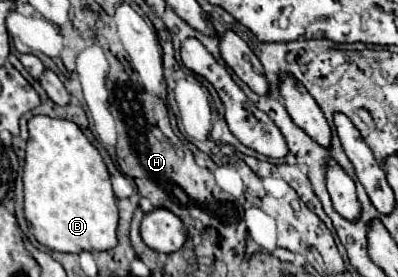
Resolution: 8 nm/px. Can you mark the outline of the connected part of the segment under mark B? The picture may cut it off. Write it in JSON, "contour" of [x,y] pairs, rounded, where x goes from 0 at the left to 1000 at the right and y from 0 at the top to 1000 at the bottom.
{"contour":[[[83,419],[63,542],[63,787],[98,881],[138,910],[279,903],[294,881],[294,715],[244,534],[178,433]]]}

